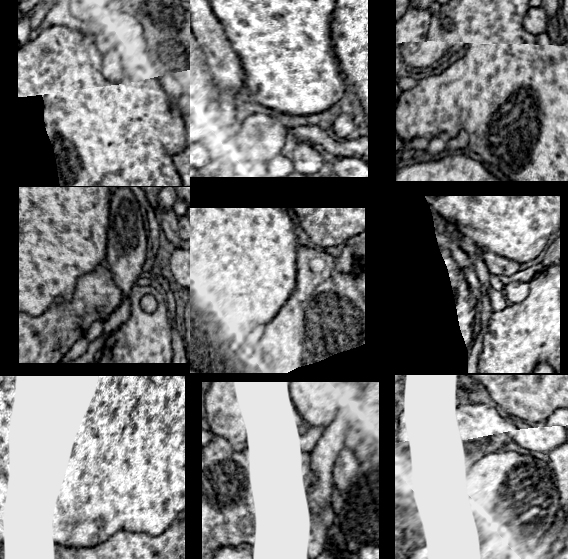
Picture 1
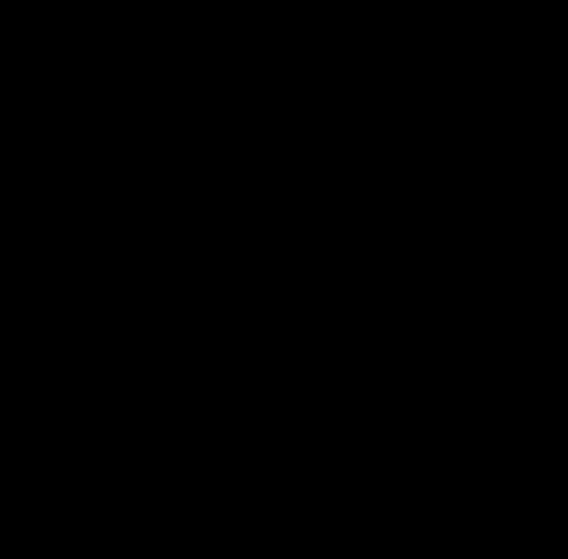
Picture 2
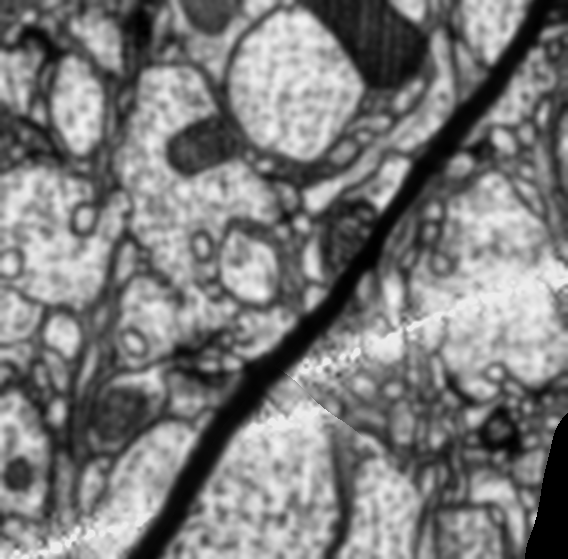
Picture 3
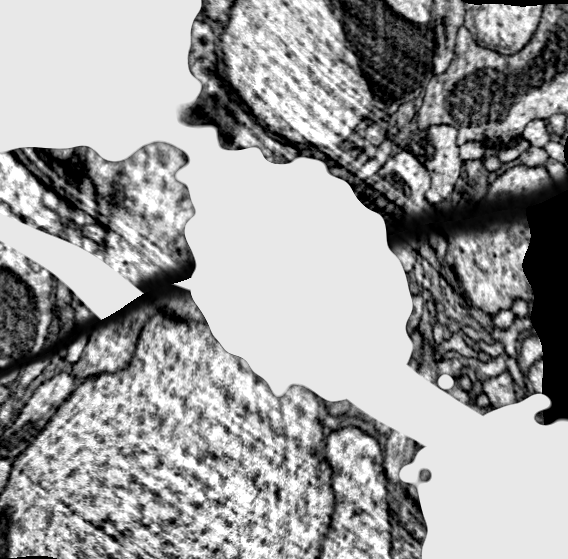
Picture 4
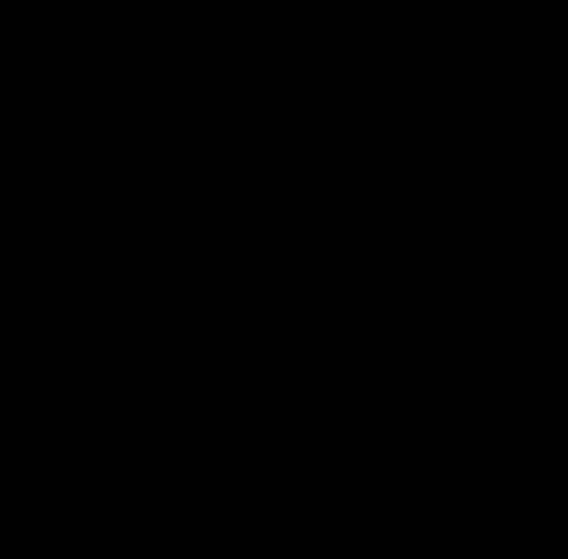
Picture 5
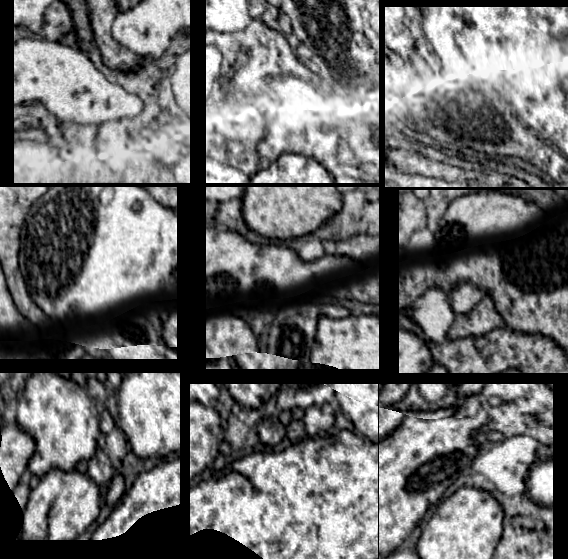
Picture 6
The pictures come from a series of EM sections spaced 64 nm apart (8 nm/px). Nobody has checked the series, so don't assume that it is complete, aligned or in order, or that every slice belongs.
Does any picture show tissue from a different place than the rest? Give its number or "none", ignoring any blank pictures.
6

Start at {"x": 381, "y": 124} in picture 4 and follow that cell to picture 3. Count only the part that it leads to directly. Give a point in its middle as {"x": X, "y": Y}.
{"x": 344, "y": 153}

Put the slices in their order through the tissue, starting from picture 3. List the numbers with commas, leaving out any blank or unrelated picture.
3, 1, 4

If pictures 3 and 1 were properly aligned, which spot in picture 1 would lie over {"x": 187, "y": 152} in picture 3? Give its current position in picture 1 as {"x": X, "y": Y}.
{"x": 527, "y": 108}

